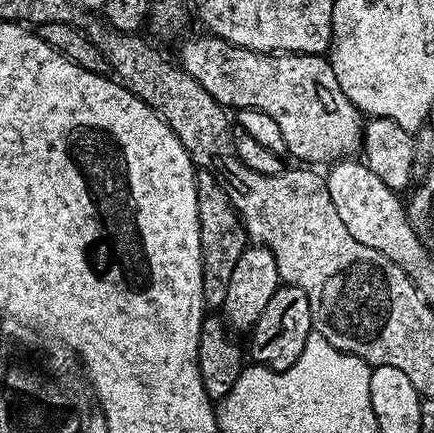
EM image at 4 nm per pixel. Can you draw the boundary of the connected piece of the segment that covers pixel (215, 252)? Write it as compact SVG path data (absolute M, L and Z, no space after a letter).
M207 170L197 171L196 193L198 194L198 222L200 223L200 245L202 246L202 294L204 307L208 310L223 309L230 277L238 258L250 241L244 230L244 223L230 202L224 185L219 178Z

